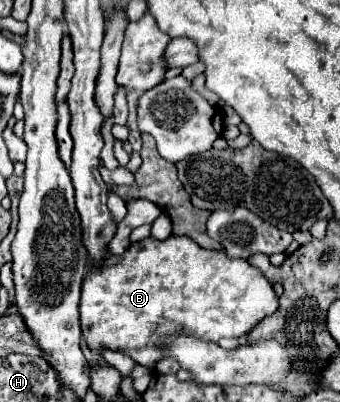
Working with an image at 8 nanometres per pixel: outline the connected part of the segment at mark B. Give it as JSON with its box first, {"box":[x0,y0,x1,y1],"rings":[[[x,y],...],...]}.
{"box":[80,235,278,369],"rings":[[[170,235],[166,241],[154,241],[152,237],[140,241],[140,243],[132,243],[128,247],[128,251],[124,255],[110,255],[106,257],[102,269],[94,269],[92,273],[88,273],[88,277],[84,279],[82,285],[82,297],[80,297],[80,321],[82,321],[82,335],[88,341],[88,347],[94,353],[100,353],[100,343],[104,343],[110,351],[120,351],[124,355],[128,355],[130,359],[134,359],[138,365],[144,365],[148,369],[154,369],[154,365],[162,359],[164,347],[170,343],[170,339],[174,335],[190,335],[190,337],[198,337],[202,341],[218,341],[222,337],[242,337],[246,333],[250,333],[264,317],[272,315],[278,311],[278,295],[274,293],[272,285],[266,281],[266,277],[262,277],[262,273],[258,271],[258,267],[252,267],[248,261],[244,259],[230,259],[224,251],[206,251],[202,249],[198,243],[190,241],[188,237],[174,237]]]}

